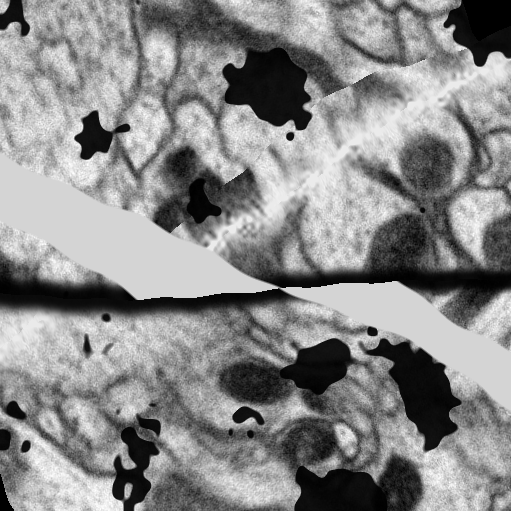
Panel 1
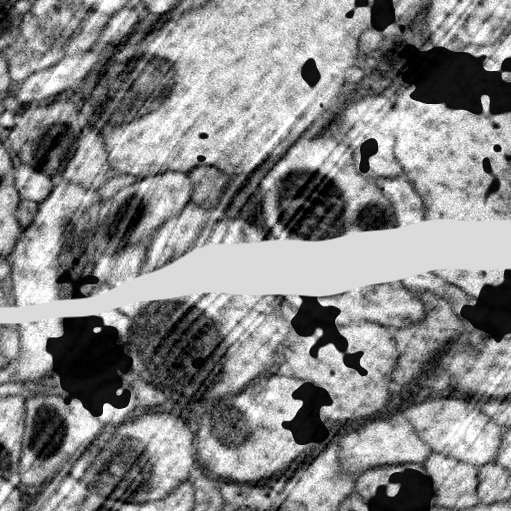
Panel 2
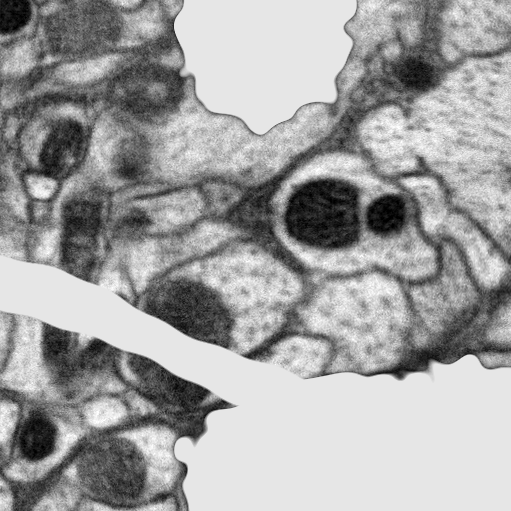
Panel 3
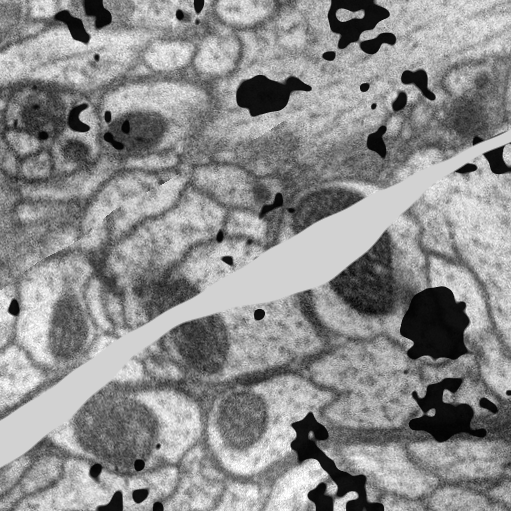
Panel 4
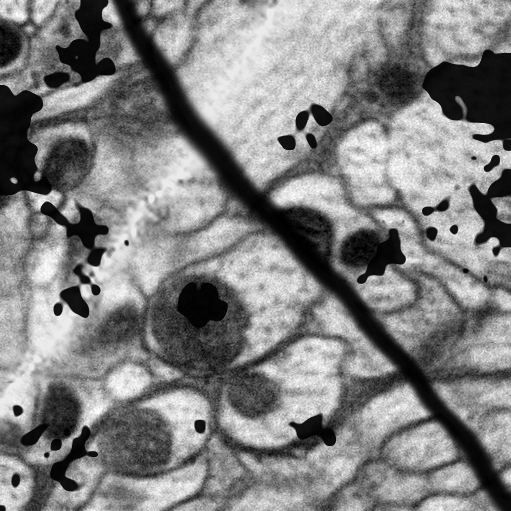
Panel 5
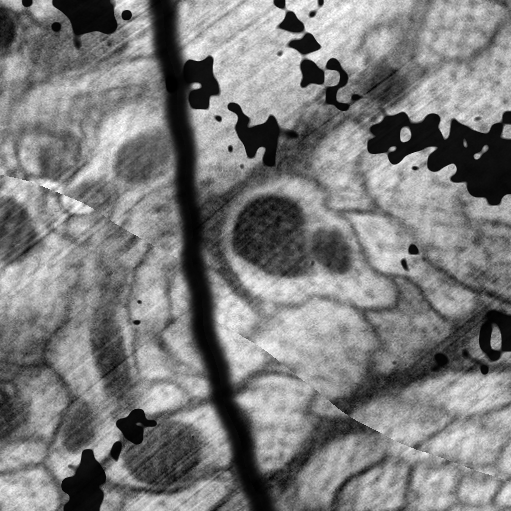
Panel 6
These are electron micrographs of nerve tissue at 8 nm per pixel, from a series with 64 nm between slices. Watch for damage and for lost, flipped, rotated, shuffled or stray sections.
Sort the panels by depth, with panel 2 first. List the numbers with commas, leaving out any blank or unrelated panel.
2, 5, 3, 6, 1, 4

